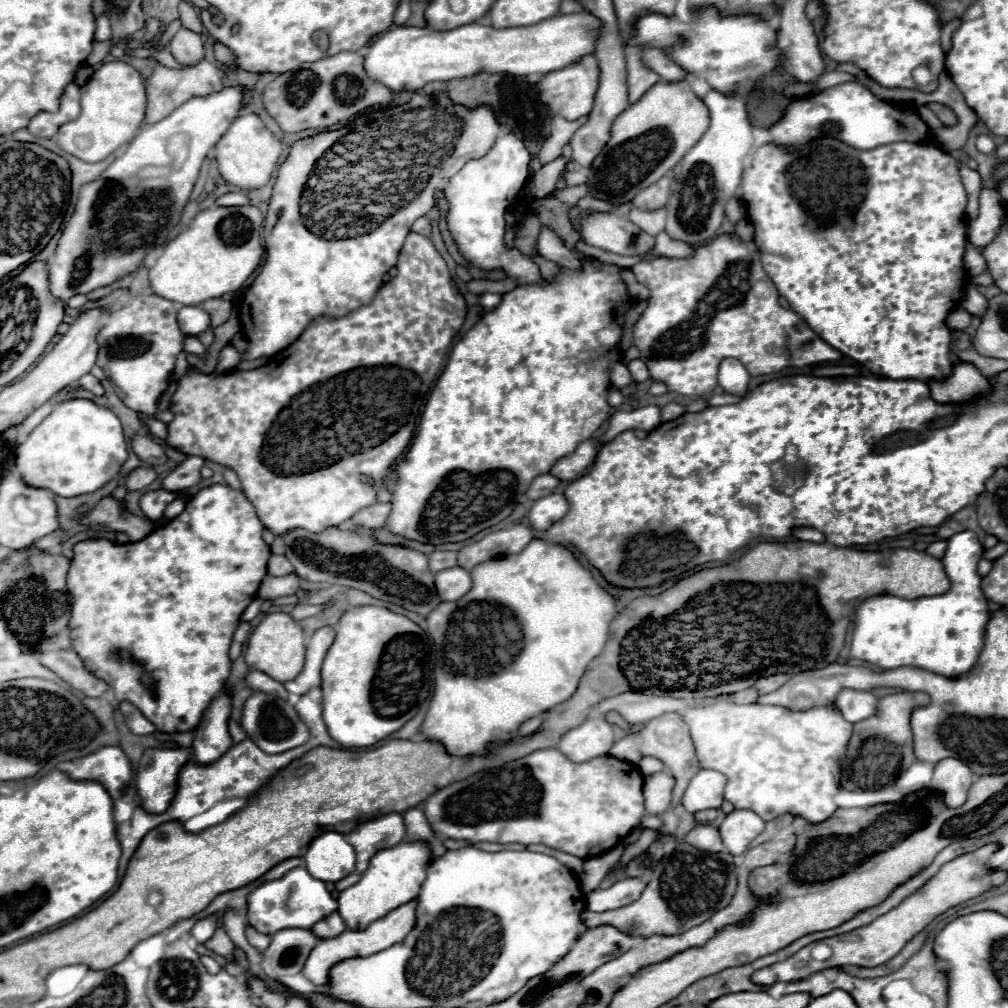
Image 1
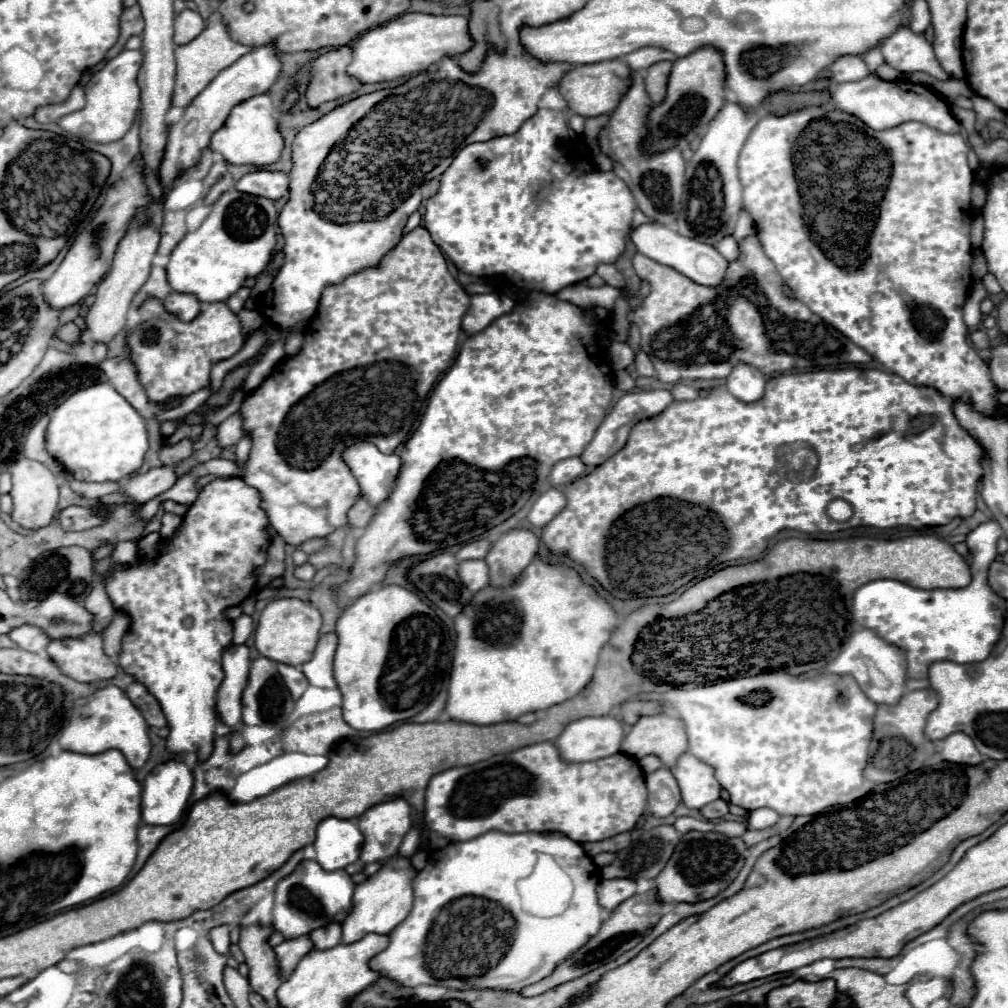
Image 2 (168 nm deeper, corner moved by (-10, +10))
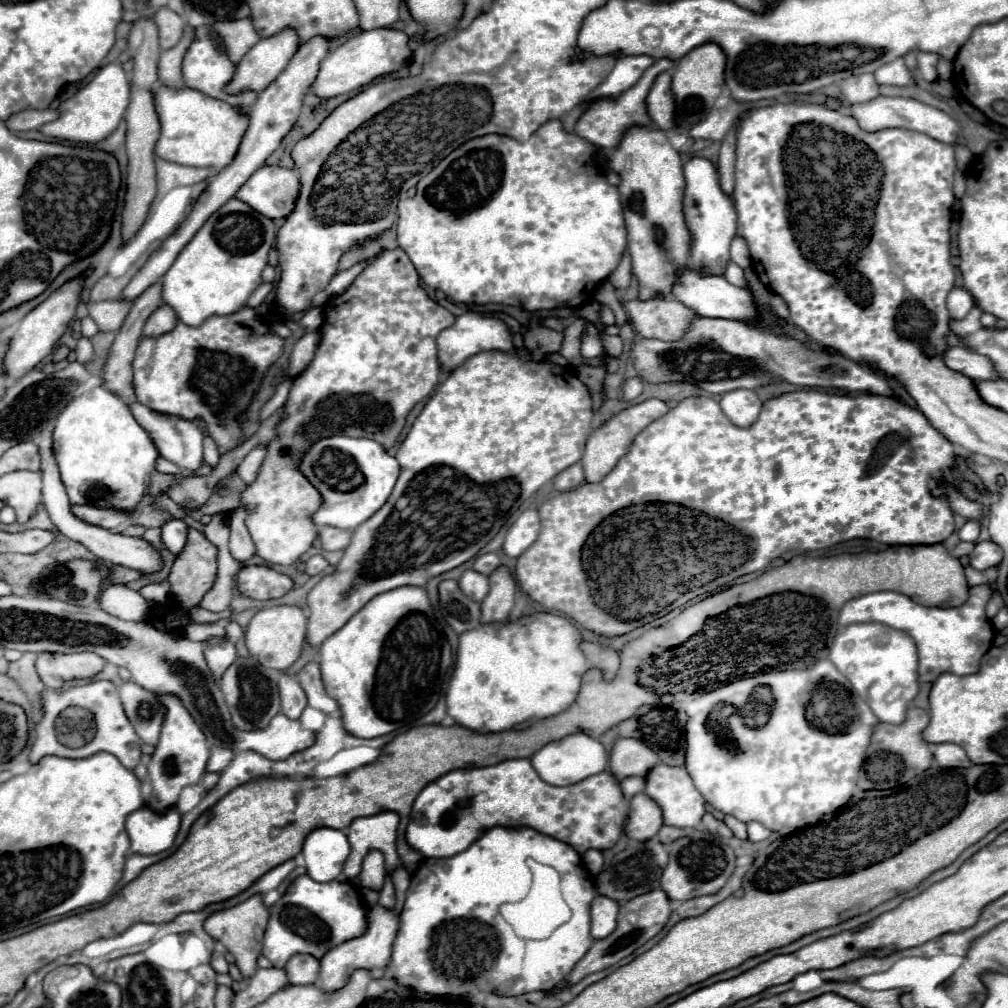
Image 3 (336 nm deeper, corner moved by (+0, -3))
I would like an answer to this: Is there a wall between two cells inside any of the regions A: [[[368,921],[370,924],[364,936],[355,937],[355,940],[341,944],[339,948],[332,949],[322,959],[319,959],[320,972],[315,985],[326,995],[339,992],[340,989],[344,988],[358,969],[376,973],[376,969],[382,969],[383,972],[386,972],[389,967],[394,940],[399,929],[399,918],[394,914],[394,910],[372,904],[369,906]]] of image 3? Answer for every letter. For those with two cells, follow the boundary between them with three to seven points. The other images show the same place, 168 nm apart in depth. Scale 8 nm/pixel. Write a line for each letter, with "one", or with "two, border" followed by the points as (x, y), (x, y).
A: one

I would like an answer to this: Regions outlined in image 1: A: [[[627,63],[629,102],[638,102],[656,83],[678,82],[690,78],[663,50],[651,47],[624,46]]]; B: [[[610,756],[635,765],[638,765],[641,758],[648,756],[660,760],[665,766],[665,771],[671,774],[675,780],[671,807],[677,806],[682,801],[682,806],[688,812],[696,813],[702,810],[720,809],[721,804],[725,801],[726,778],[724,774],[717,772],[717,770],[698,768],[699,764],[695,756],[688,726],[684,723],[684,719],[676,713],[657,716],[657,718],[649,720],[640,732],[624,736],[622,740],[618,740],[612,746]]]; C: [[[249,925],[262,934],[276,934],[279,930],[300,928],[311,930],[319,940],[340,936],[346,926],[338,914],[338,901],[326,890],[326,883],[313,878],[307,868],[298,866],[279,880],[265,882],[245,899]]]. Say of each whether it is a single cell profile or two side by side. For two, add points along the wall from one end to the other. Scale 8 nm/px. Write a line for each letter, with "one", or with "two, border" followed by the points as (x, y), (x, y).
A: two, border (642, 48), (640, 52), (641, 61), (661, 80)
B: two, border (698, 768), (689, 779), (681, 795), (681, 800)
C: two, border (336, 911), (320, 919), (311, 929)

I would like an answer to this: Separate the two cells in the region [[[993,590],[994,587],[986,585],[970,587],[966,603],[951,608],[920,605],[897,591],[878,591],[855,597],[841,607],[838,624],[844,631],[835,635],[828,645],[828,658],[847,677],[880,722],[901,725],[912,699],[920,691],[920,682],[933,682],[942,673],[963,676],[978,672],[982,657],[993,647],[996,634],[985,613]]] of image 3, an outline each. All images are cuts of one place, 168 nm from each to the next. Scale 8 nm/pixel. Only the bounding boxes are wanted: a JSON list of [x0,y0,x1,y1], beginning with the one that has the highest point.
[[838,585,996,682],[828,621,920,725]]

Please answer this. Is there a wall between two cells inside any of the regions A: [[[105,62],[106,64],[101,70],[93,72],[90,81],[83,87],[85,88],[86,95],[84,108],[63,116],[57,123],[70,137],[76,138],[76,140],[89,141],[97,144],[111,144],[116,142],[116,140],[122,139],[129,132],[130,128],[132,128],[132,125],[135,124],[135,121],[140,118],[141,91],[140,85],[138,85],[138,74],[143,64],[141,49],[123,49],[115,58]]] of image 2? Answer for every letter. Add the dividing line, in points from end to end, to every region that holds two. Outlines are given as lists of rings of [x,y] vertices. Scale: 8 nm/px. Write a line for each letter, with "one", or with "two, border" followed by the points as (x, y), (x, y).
A: one

